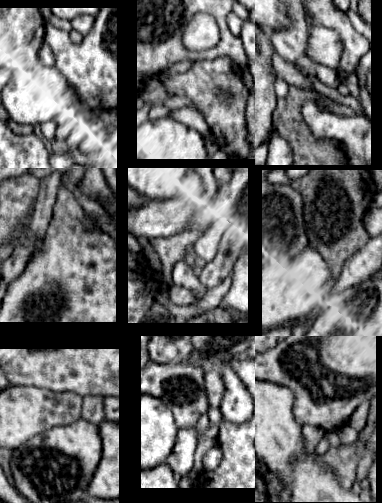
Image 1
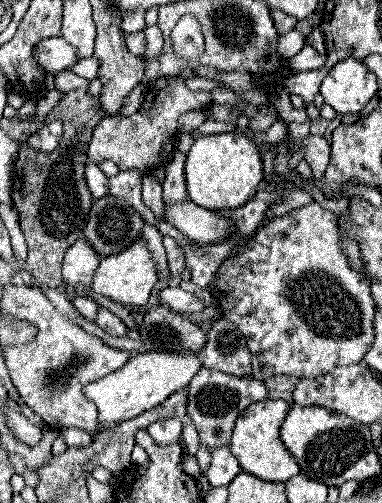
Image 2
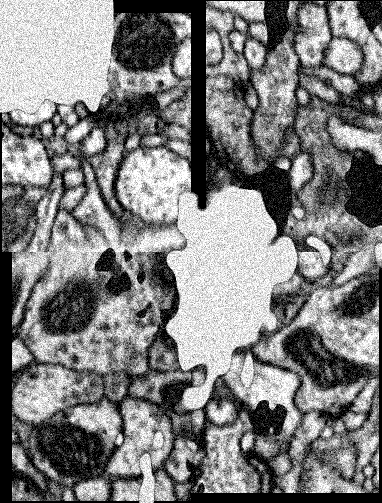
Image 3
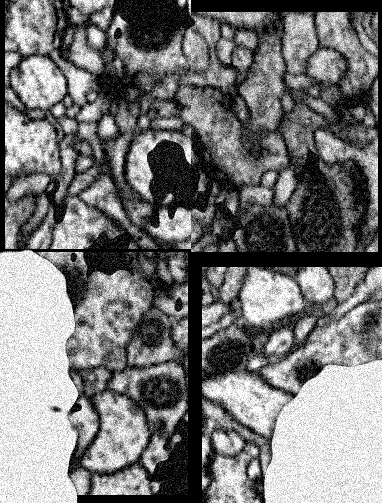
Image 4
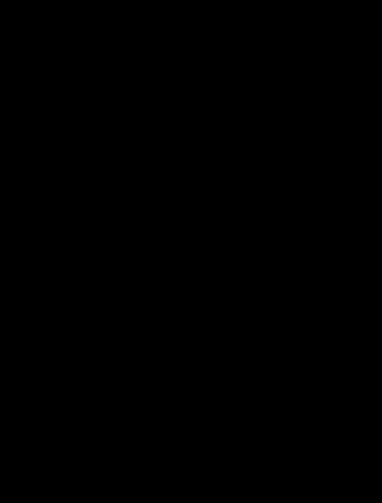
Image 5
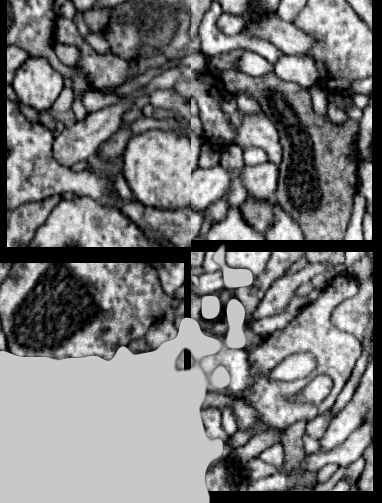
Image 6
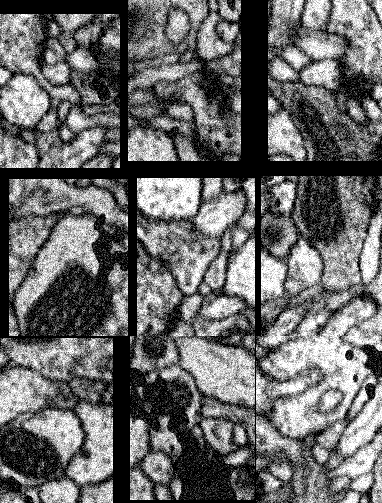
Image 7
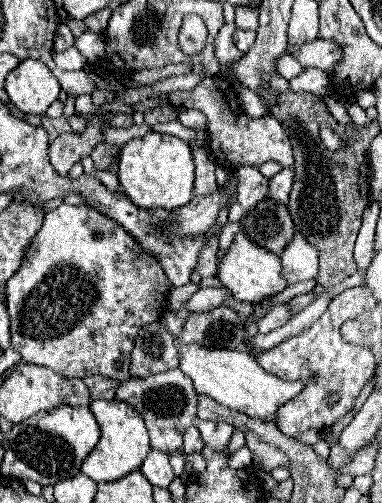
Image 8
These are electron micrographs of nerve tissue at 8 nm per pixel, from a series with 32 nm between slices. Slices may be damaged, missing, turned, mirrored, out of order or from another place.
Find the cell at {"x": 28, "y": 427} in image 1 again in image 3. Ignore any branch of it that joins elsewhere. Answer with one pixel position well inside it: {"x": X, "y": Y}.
{"x": 42, "y": 390}

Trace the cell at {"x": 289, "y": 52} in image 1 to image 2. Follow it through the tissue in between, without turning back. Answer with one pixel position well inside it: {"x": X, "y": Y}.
{"x": 77, "y": 29}

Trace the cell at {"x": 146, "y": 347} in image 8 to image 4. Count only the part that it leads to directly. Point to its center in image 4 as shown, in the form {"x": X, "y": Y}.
{"x": 152, "y": 344}

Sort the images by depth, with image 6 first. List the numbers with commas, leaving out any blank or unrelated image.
6, 7, 8, 2, 4, 3, 1

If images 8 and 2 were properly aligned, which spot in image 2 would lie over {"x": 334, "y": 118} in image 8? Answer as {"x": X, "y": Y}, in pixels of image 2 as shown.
{"x": 47, "y": 118}

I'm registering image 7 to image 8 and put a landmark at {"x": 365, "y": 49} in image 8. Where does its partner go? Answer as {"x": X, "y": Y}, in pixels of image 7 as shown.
{"x": 378, "y": 42}

